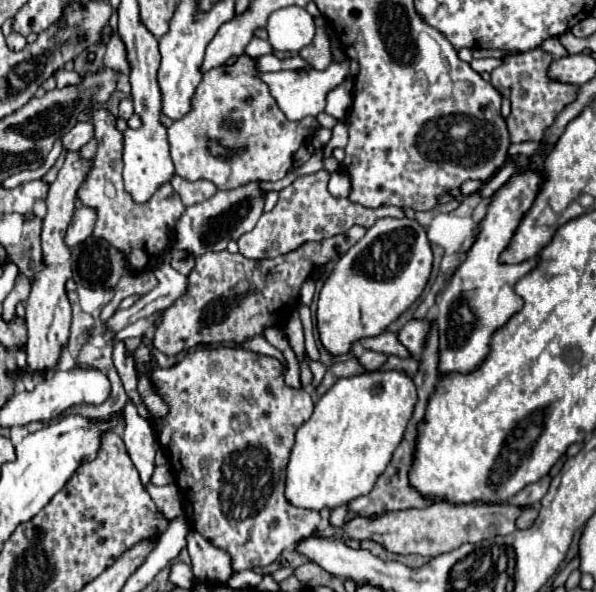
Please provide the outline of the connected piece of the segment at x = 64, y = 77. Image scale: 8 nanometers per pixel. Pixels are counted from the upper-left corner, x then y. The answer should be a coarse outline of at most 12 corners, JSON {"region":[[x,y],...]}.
{"region":[[59,70],[55,74],[57,88],[77,84],[81,76],[77,72]]}

